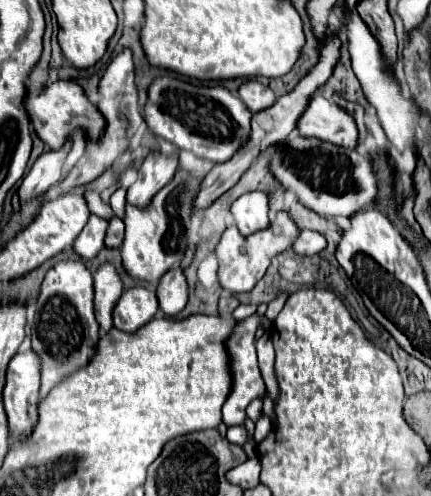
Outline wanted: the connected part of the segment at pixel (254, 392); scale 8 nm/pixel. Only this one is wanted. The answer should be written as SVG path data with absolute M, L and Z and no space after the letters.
M253 314L251 318L241 320L237 330L233 332L233 336L227 342L227 348L229 348L229 354L231 354L231 372L233 372L233 390L231 390L231 394L229 394L229 398L223 406L223 422L225 422L227 428L243 426L245 418L247 418L245 408L249 406L249 402L255 400L255 398L263 400L265 394L267 394L261 372L259 372L259 366L257 366L257 354L255 354L255 332L257 332L259 324L269 326L265 316L257 316L257 314Z

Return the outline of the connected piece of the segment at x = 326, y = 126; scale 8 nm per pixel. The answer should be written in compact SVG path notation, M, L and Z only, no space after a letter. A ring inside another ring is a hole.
M315 94L311 98L297 128L301 134L317 136L323 142L331 142L335 146L343 146L351 150L357 148L359 132L353 116L345 108L323 98L321 94Z

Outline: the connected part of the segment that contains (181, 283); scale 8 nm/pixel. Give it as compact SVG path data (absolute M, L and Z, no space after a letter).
M171 268L161 280L157 288L159 308L167 316L177 316L187 304L187 280L183 276L183 268Z

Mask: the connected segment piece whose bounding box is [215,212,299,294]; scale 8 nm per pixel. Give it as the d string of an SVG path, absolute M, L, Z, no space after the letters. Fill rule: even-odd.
M277 212L271 218L269 228L259 230L251 236L241 236L235 226L229 226L223 232L223 236L221 236L221 240L215 248L215 254L219 258L219 284L221 284L221 288L231 292L231 294L251 292L253 286L263 278L263 274L265 274L267 266L271 264L271 260L277 254L285 252L291 246L291 242L295 240L297 234L299 234L299 230L297 230L295 222L291 220L291 216L287 212Z

